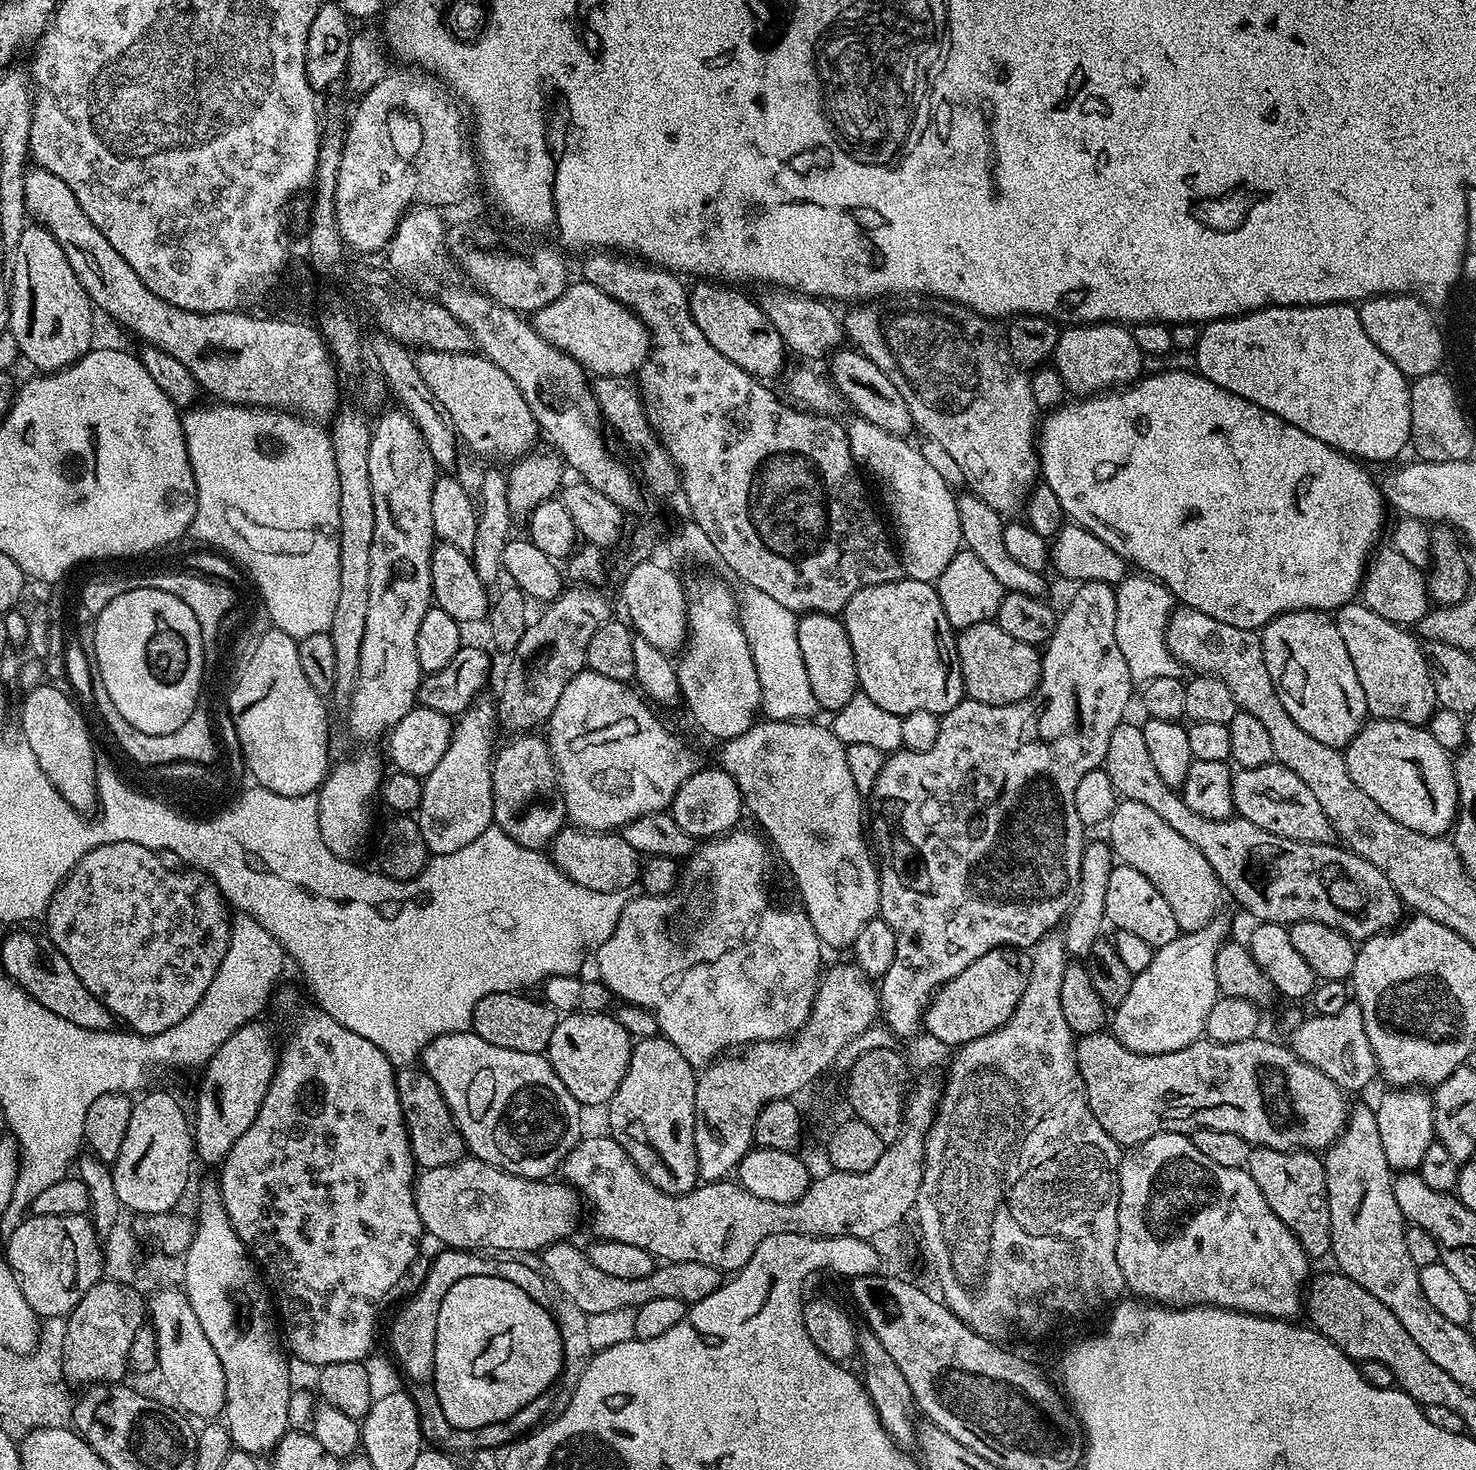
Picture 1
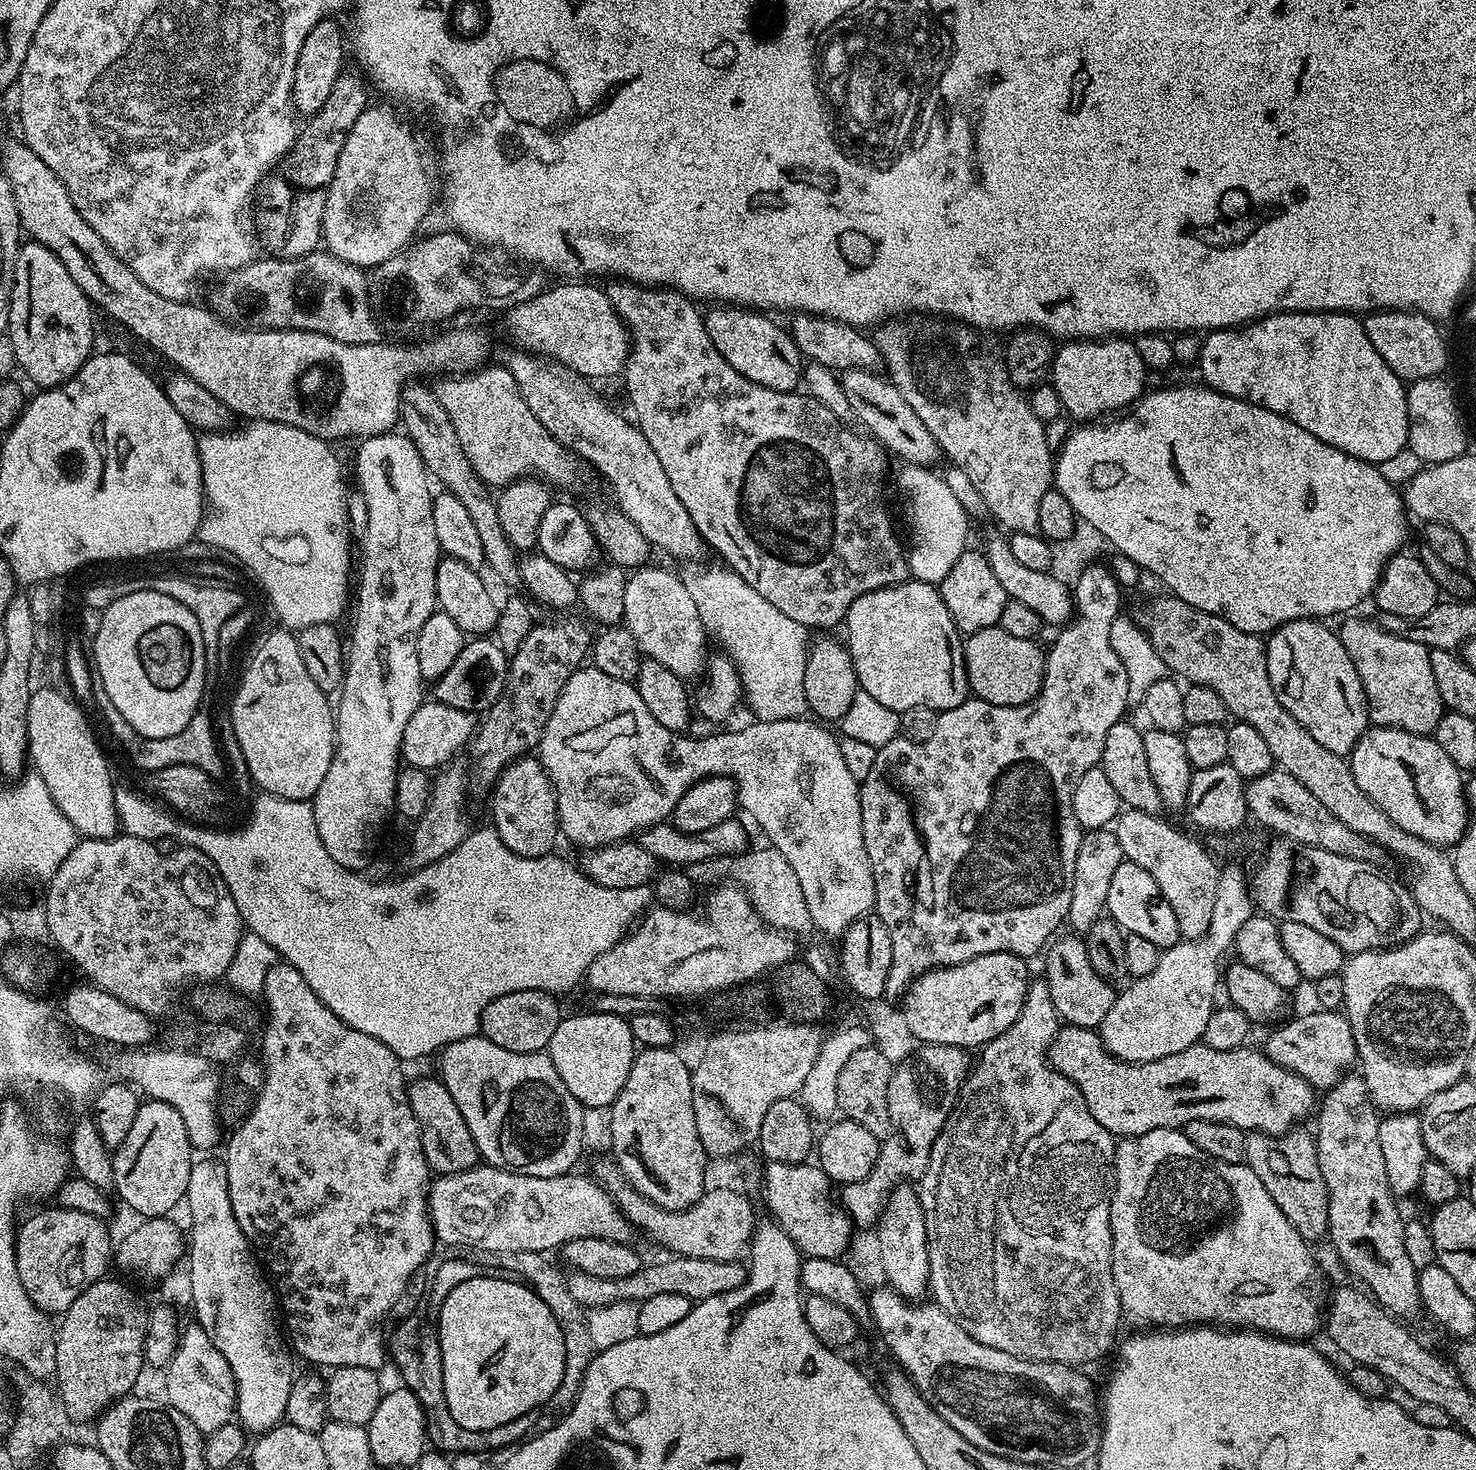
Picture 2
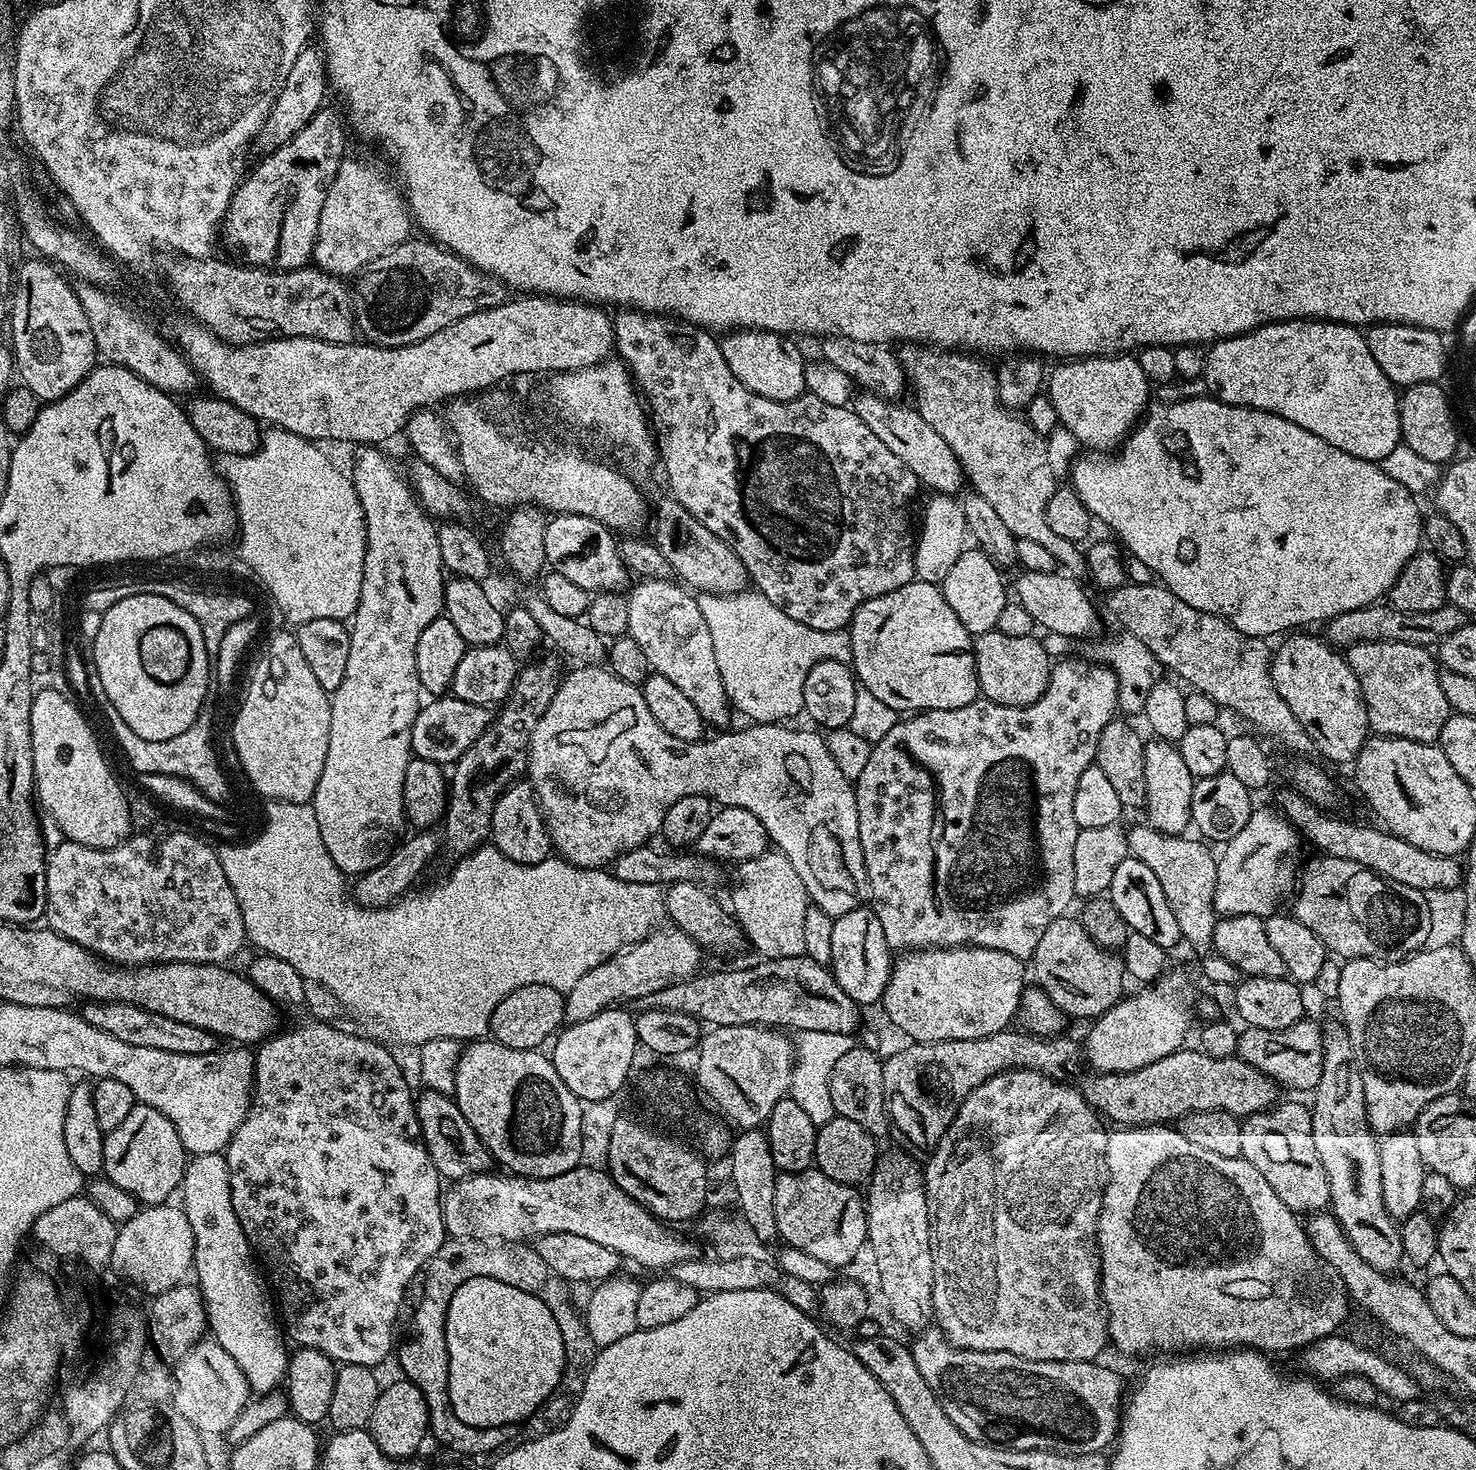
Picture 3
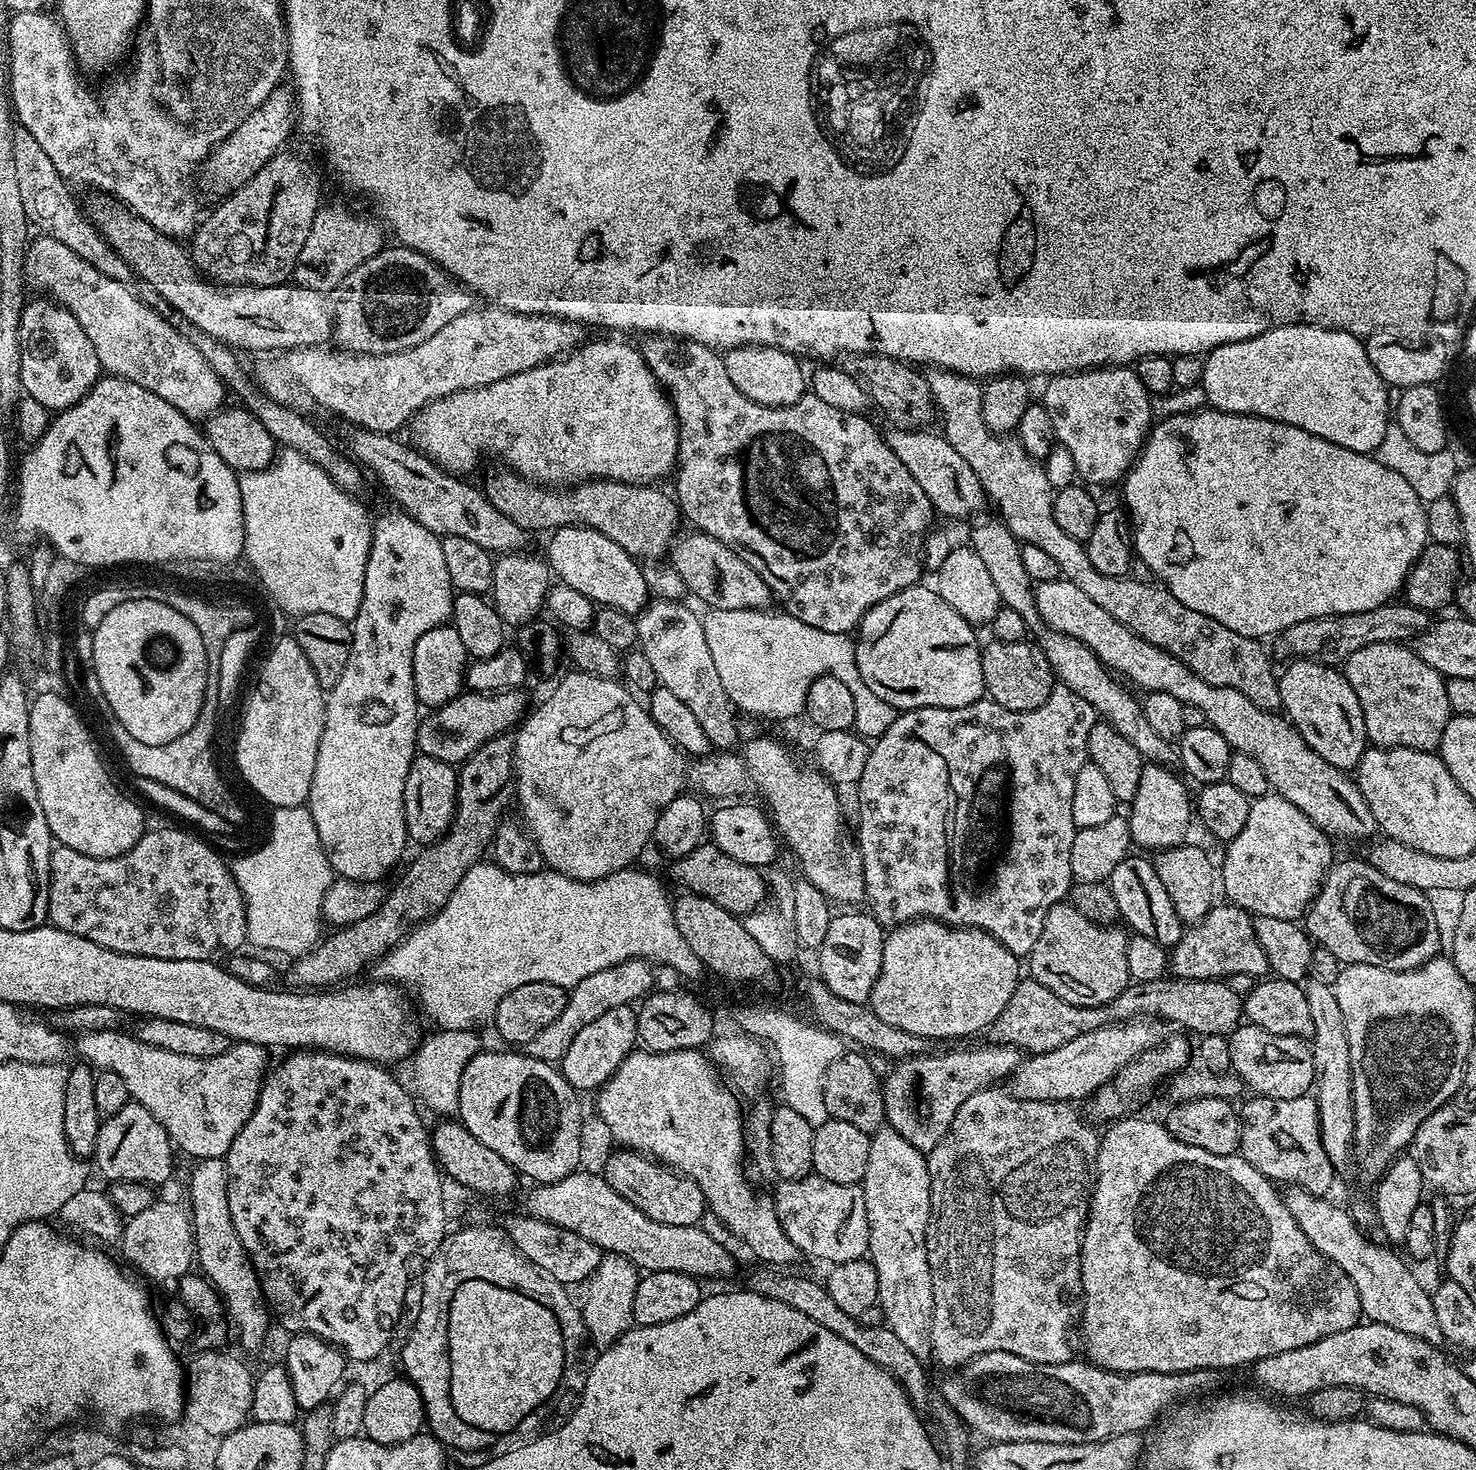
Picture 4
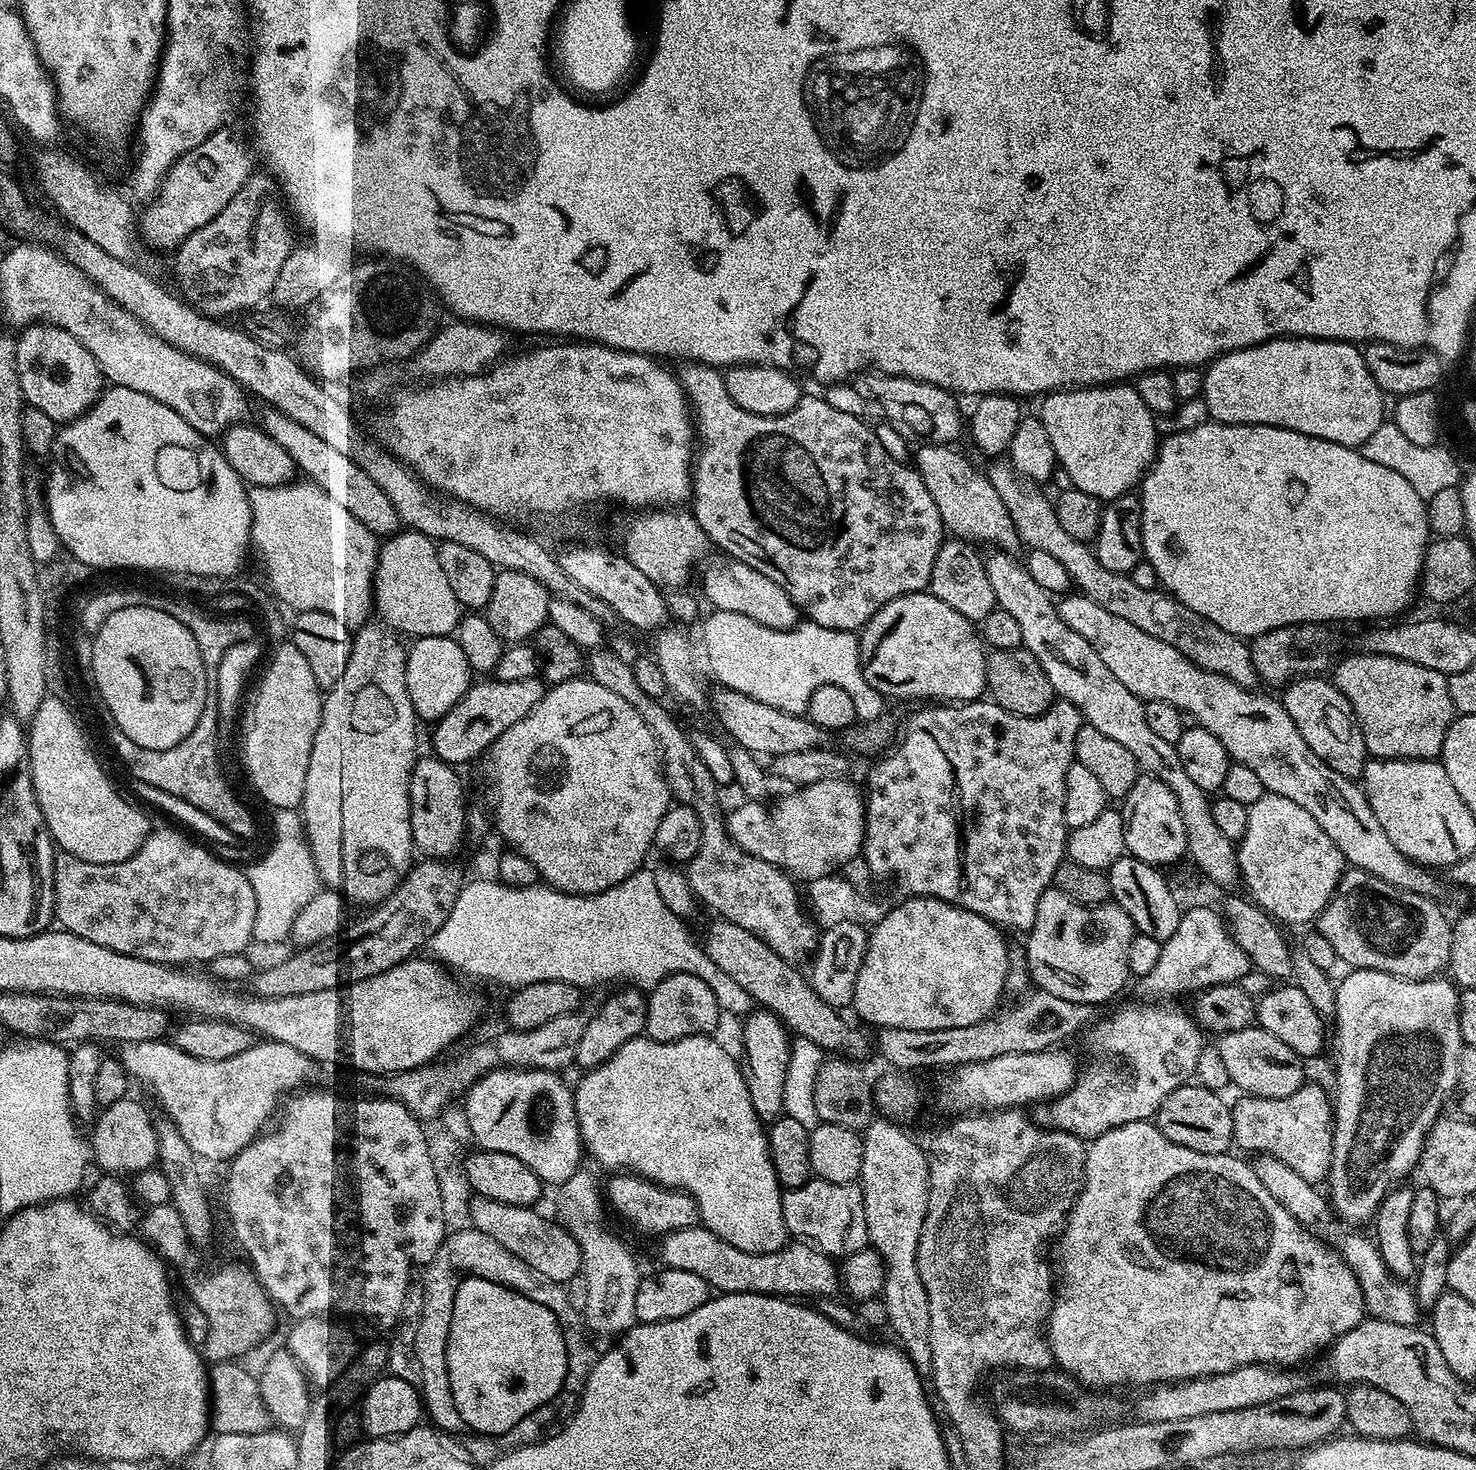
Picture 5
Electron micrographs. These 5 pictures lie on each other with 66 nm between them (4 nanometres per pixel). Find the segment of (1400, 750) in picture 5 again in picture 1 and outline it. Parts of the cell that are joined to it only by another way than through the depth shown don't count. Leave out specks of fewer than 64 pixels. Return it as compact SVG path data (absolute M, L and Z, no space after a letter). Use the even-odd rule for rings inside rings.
M1362 602L1335 609L1334 619L1342 642L1346 642L1350 662L1354 662L1358 682L1362 682L1369 717L1427 725L1438 705L1421 641L1407 627L1374 614Z

